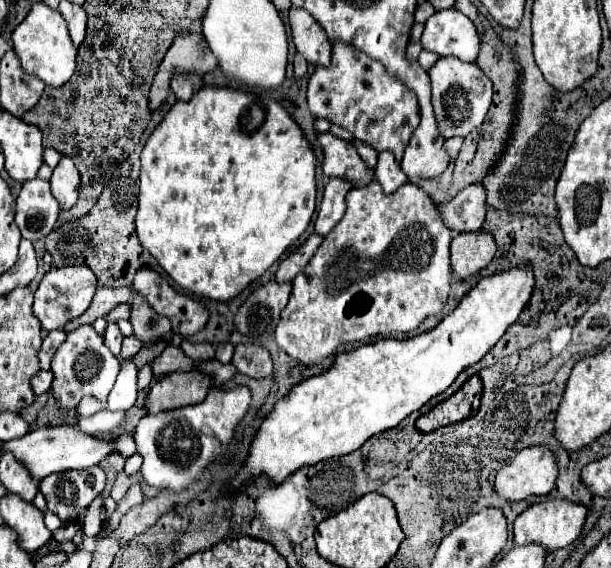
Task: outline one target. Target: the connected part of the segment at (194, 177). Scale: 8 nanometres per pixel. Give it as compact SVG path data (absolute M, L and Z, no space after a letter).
M203 88L199 90L189 102L175 102L173 108L169 110L169 114L163 118L163 122L153 130L153 134L149 136L143 152L141 152L141 184L139 184L139 210L137 210L137 218L135 218L135 226L137 226L137 236L139 236L139 242L141 246L159 262L159 266L187 292L195 294L195 296L201 296L201 298L209 298L209 300L215 300L215 302L229 302L233 300L235 296L239 296L251 282L255 282L257 278L261 278L285 252L287 248L291 248L299 236L305 232L311 216L313 216L313 208L315 208L315 154L311 150L311 146L307 144L307 140L303 138L303 132L301 128L291 120L291 116L285 112L285 108L281 104L277 104L275 100L267 98L267 92L261 92L261 94L247 94L247 92L241 92L241 90L233 90L233 88Z

